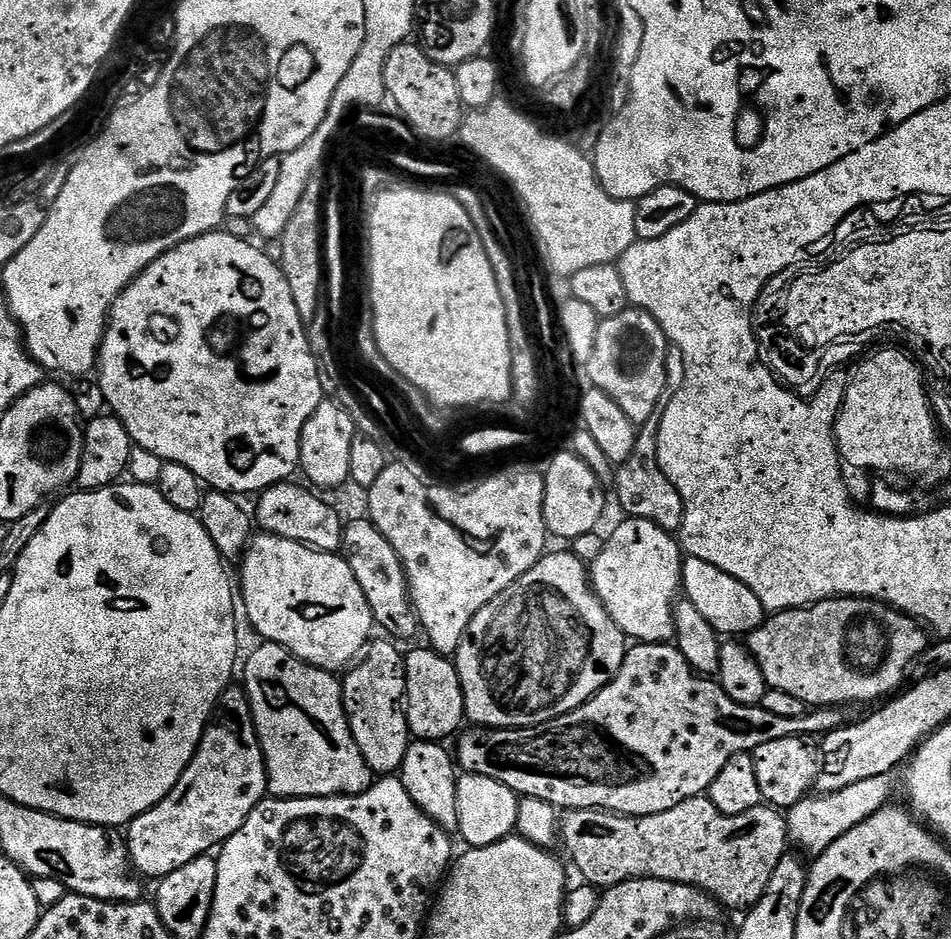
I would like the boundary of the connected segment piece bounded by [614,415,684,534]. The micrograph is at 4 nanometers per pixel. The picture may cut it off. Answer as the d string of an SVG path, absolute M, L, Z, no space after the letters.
M659 415L646 418L646 422L639 425L634 454L630 454L630 458L626 458L626 462L622 462L615 469L614 489L616 488L616 500L625 517L654 522L654 526L662 526L662 530L676 534L684 521L684 503L674 482L670 482L670 478L662 474L662 466L658 466L659 425Z

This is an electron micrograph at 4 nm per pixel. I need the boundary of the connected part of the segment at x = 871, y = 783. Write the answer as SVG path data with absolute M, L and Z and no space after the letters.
M892 776L865 778L863 782L854 782L854 786L845 786L837 792L805 796L793 808L787 809L789 841L795 847L797 844L805 857L815 858L822 855L830 846L834 846L834 842L838 842L838 838L842 838L842 834L850 834L854 826L862 826L866 818L878 814L878 810L889 807L892 782L894 782Z

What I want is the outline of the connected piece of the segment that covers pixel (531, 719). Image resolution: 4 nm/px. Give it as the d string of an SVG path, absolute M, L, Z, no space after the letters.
M568 550L566 552L549 551L530 570L526 570L526 574L522 574L522 578L518 578L518 582L506 586L506 590L502 590L502 594L498 594L498 598L494 598L494 602L482 606L482 610L478 610L474 622L470 622L470 626L458 646L454 663L462 682L464 711L467 719L473 720L471 722L473 725L485 728L536 728L539 724L548 724L552 720L557 720L559 716L565 716L567 712L573 712L578 706L582 706L589 698L603 690L618 674L624 661L625 651L624 632L616 625L614 618L606 610L606 606L602 606L602 602L592 589L590 572L585 561L580 560Z

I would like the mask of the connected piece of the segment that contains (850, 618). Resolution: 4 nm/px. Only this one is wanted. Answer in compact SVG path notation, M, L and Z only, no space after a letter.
M836 596L833 600L809 604L807 608L792 608L789 612L769 615L747 637L746 647L758 662L769 688L786 690L786 694L802 698L802 702L809 706L849 706L868 704L871 700L880 702L901 691L904 676L906 680L912 663L930 643L923 631L925 629L911 616L880 600Z

